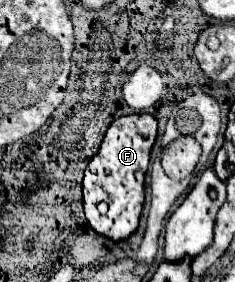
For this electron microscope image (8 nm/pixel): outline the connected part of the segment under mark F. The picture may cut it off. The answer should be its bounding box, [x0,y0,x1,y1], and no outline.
[84,113,156,241]

